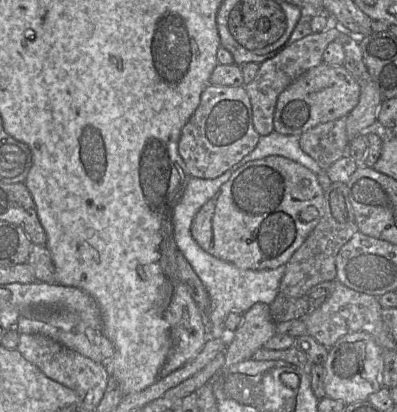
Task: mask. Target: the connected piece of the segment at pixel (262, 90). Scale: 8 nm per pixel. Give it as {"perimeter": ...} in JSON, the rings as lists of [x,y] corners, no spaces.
{"perimeter":[[[331,24],[326,30],[311,33],[295,41],[274,57],[260,63],[253,81],[243,85],[250,98],[253,125],[260,136],[269,135],[274,131],[273,118],[279,94],[305,71],[322,63],[323,52],[327,45],[336,41],[343,32],[345,31],[340,27]]]}

